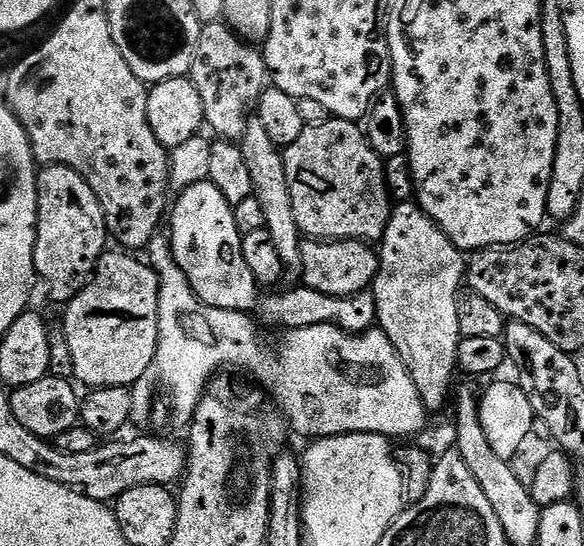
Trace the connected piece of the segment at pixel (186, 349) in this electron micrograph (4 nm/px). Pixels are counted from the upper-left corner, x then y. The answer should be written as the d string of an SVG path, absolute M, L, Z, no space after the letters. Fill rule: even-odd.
M156 234L147 243L145 260L159 279L159 341L149 370L145 370L139 381L130 387L133 394L131 419L136 425L152 419L152 409L157 403L155 395L158 394L159 388L164 388L171 395L170 423L186 429L197 414L197 406L212 383L211 375L226 364L236 364L239 368L248 368L271 391L272 396L279 402L278 409L285 417L289 428L291 424L297 435L308 436L306 439L311 442L321 440L324 436L344 436L354 432L372 432L388 438L415 436L428 427L429 413L421 402L421 394L417 394L413 378L409 378L397 350L393 350L393 342L389 342L384 332L368 330L353 333L346 332L336 324L318 324L292 328L284 335L287 337L280 344L271 345L265 337L259 336L250 315L214 308L201 302L201 298L197 298L189 278L185 278L185 270L181 270L181 266L177 266L173 258L170 235Z

